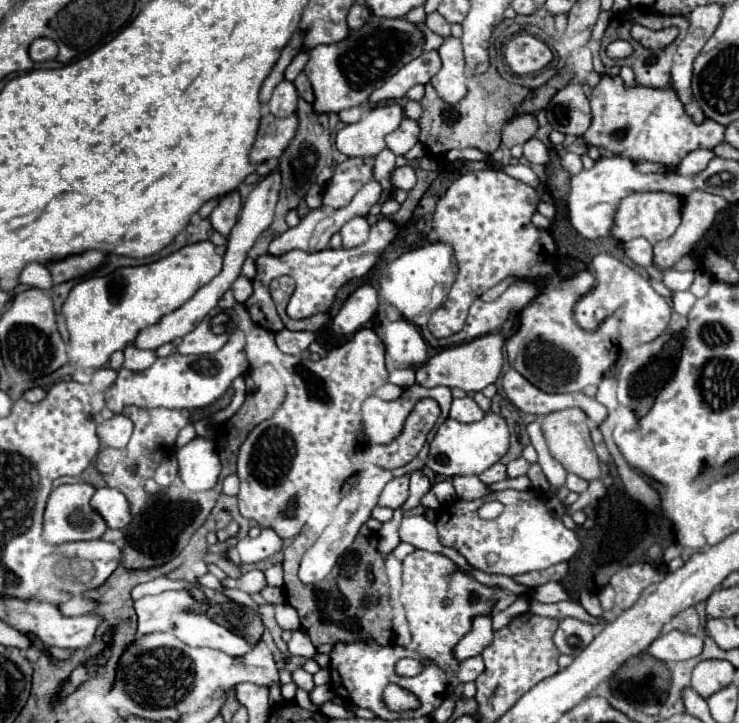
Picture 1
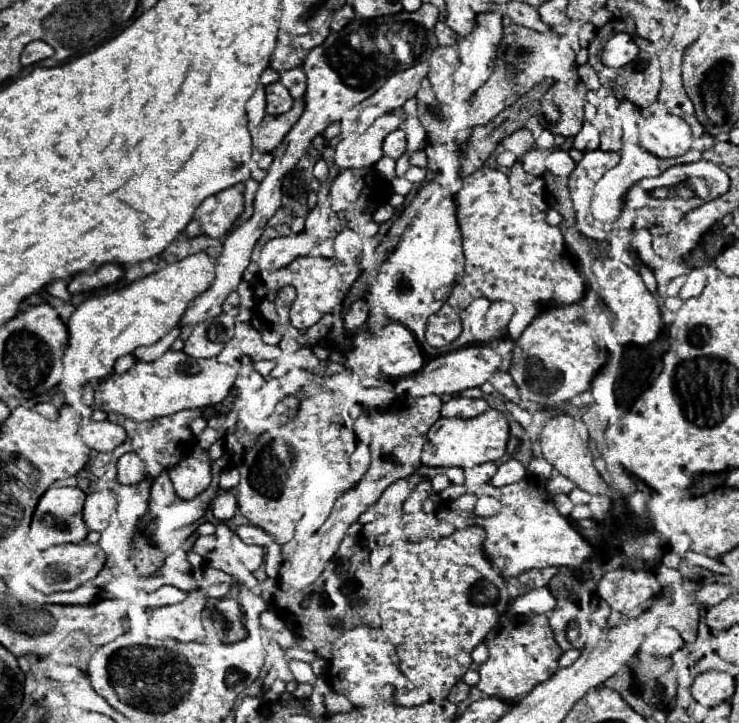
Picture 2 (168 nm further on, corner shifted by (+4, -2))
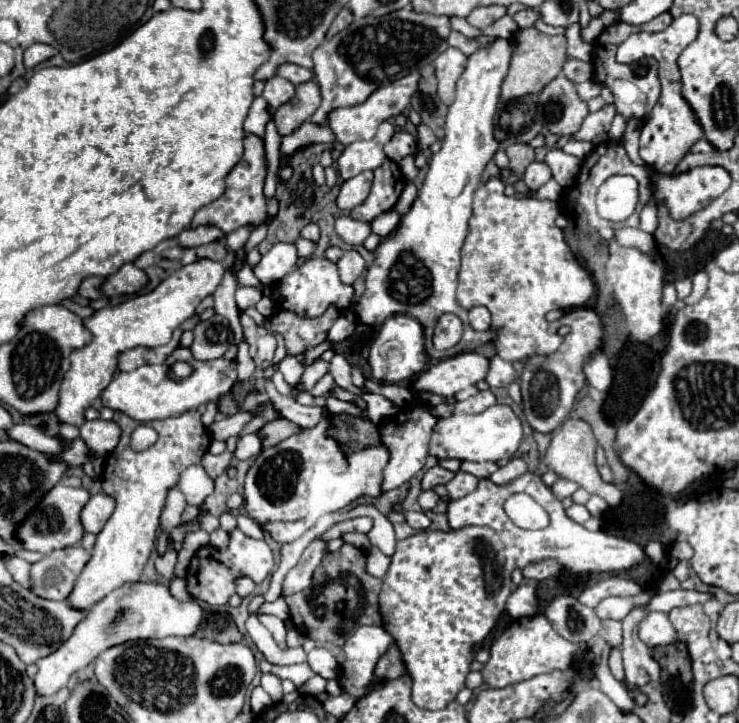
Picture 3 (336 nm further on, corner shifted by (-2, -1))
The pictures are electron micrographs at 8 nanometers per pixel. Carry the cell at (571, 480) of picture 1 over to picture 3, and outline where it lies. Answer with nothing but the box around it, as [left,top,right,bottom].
[551,478,579,500]

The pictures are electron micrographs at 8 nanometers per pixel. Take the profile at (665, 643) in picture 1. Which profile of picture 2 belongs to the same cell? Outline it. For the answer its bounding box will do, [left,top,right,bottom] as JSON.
[641,627,685,657]

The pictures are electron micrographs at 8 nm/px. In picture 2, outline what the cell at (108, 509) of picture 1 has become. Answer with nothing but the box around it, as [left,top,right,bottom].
[83,491,115,531]

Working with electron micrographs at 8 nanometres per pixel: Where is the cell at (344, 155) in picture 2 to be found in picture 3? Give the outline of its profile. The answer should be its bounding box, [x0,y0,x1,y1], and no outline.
[337,122,395,180]

